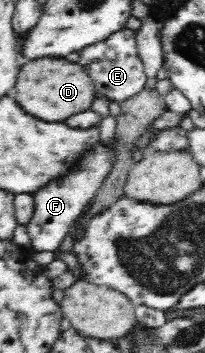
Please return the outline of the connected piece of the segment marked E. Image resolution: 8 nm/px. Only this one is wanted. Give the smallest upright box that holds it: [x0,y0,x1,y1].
[78,29,146,104]

